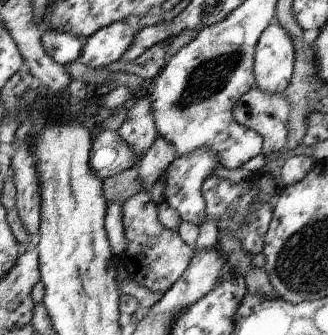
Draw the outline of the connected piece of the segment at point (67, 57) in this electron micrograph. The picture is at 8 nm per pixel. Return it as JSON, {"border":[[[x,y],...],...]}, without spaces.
{"border":[[[43,30],[41,38],[45,50],[60,64],[78,61],[84,46],[75,35],[70,32]]]}

